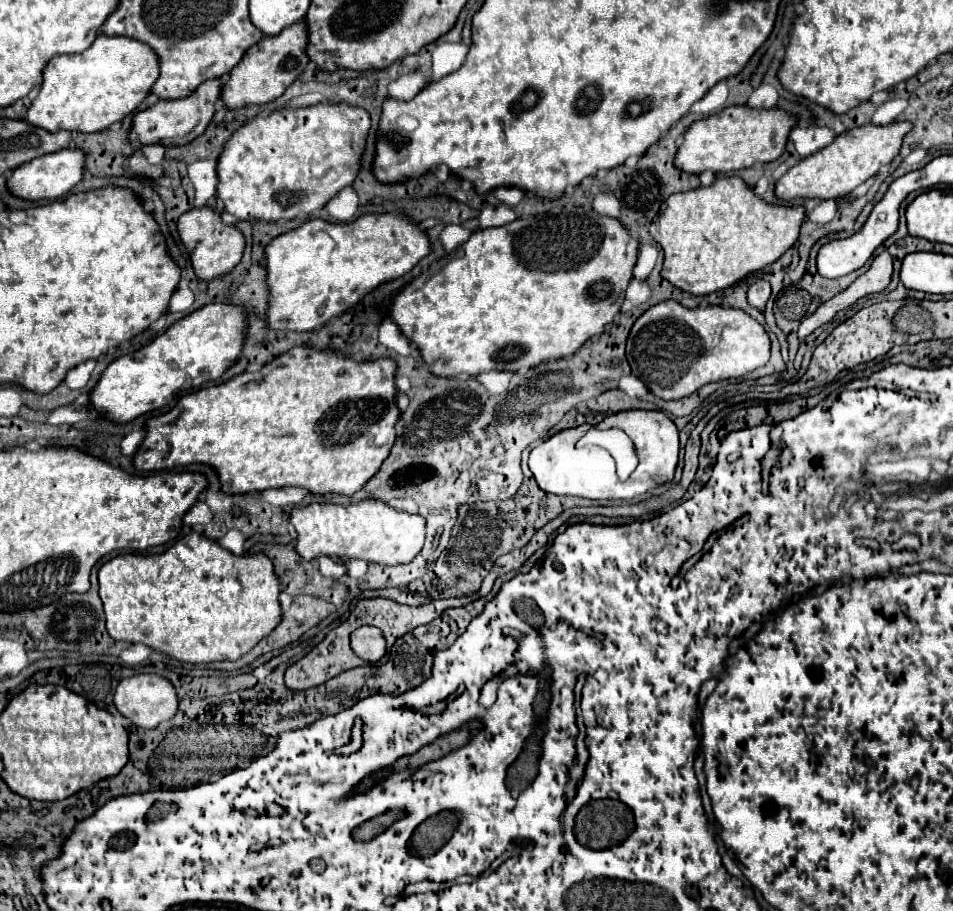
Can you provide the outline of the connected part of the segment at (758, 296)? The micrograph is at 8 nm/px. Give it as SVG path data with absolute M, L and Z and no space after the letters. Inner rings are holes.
M758 281L758 283L750 285L750 289L748 289L748 303L756 309L764 309L770 293L772 293L770 283L768 281Z

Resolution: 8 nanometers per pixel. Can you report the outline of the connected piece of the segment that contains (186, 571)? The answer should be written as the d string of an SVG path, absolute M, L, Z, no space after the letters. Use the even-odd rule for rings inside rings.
M188 533L184 535L176 545L172 545L168 551L160 553L160 555L118 555L110 561L106 561L100 571L98 571L98 581L100 581L100 599L104 603L104 613L106 613L106 629L110 633L112 639L116 641L128 641L128 643L144 643L148 647L152 647L154 651L166 653L178 661L184 663L212 663L212 661L238 661L240 657L244 657L248 651L252 651L258 641L262 637L266 637L268 633L272 633L272 629L276 629L276 625L280 625L280 617L282 617L282 609L280 609L280 581L272 569L272 561L262 555L234 555L228 549L224 549L218 541L208 539L206 535L200 533Z

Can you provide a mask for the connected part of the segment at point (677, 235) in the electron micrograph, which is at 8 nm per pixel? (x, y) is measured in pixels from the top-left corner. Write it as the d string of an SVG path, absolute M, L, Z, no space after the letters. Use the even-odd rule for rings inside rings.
M724 177L710 187L670 195L650 233L664 249L662 277L692 295L710 295L778 261L800 237L804 221L804 205L766 203L742 177Z

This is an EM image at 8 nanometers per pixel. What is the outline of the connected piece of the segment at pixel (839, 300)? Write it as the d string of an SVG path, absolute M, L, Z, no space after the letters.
M882 251L870 265L870 269L858 277L848 289L844 289L842 293L838 293L836 297L832 297L830 301L822 303L814 315L804 317L798 329L798 337L806 339L814 329L818 329L820 325L828 323L838 311L854 305L858 299L866 297L866 295L874 295L874 293L882 293L890 281L892 281L892 273L894 273L894 265L892 265L892 255L888 251Z

